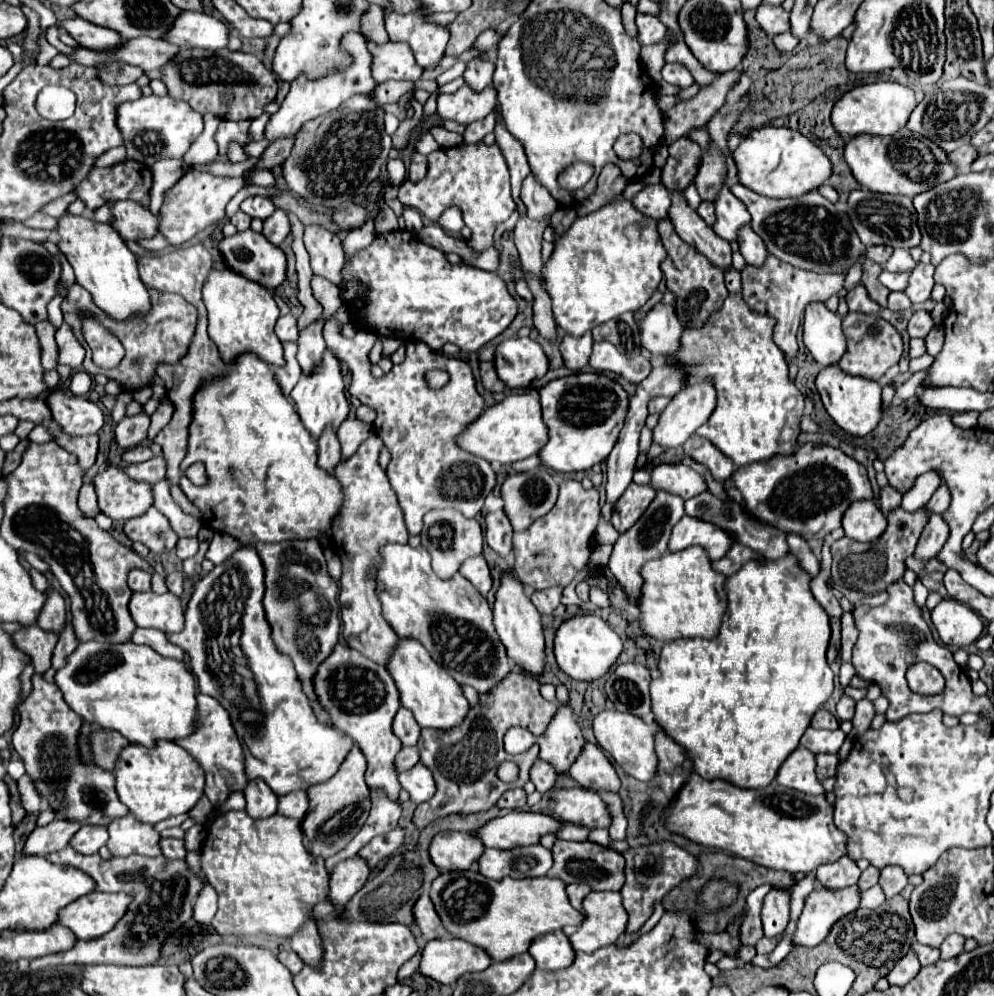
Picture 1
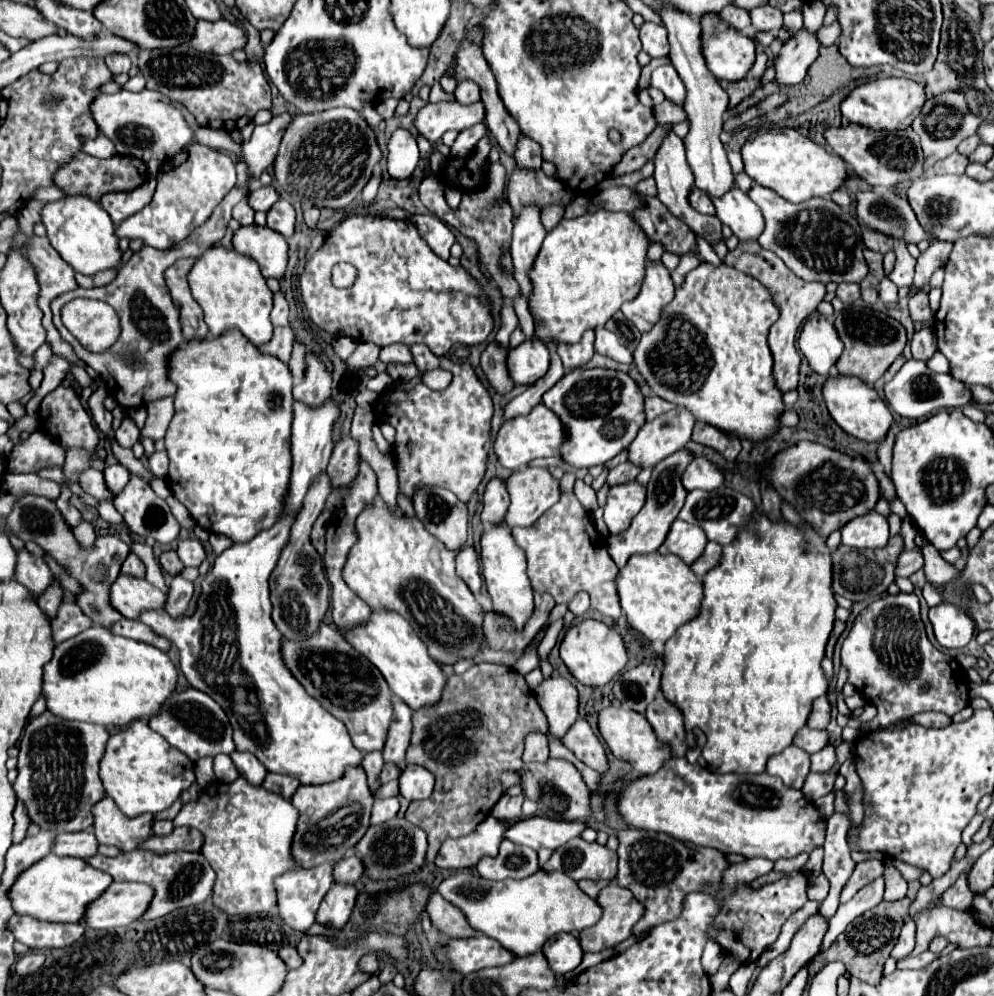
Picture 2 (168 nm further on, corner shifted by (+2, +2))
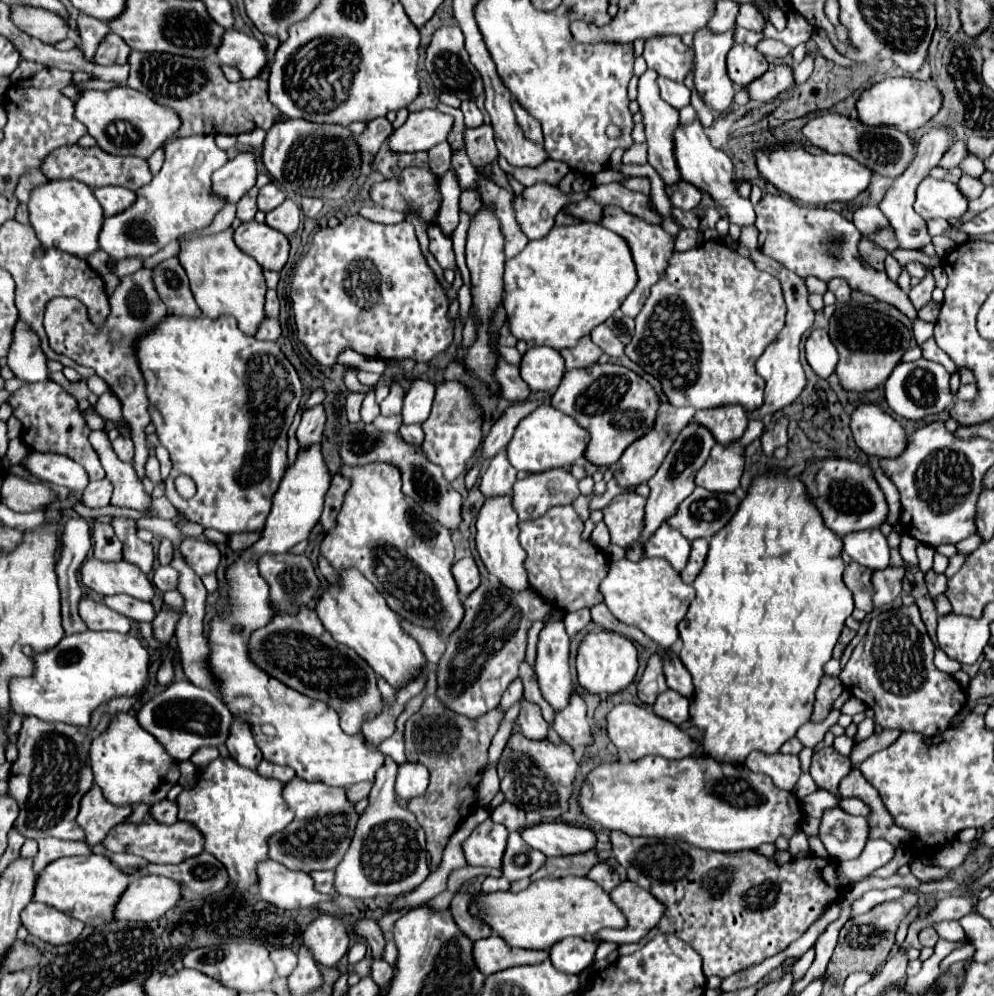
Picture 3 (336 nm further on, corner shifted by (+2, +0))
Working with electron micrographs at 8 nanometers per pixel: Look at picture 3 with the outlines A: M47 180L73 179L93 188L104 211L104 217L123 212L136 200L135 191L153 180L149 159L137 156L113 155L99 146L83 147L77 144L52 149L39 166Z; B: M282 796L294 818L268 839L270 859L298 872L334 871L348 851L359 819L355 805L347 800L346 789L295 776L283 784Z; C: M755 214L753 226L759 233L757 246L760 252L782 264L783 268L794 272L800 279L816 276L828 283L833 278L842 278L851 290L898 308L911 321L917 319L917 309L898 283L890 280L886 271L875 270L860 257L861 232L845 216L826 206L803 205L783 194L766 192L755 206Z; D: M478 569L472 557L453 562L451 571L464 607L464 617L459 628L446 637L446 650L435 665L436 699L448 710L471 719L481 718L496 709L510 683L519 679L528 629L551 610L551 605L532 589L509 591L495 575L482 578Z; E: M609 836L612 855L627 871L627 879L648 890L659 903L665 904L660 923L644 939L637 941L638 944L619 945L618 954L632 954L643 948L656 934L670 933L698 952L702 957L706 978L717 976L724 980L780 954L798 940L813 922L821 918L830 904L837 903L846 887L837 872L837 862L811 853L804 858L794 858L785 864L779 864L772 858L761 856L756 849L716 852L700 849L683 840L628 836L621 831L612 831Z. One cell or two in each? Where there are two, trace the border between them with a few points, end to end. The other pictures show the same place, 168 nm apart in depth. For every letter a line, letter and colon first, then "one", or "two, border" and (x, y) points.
A: two, border (93, 189), (104, 185), (120, 185), (134, 191)
B: one
C: one
D: two, border (483, 578), (474, 590), (461, 599)
E: one

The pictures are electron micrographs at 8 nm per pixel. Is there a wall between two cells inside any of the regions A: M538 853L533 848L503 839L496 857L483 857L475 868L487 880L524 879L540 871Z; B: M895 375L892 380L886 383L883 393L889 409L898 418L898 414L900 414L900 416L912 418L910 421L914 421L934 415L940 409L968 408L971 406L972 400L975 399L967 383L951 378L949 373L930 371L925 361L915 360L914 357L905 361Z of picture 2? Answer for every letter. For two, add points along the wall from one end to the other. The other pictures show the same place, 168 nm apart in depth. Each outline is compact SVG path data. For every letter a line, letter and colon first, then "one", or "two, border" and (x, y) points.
A: one
B: one

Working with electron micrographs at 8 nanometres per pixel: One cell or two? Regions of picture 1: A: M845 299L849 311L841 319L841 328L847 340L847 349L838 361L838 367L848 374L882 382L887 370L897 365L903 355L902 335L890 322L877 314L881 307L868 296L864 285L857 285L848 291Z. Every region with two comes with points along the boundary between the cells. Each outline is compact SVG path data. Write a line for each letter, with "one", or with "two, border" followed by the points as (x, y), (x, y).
A: two, border (849, 311), (863, 312), (876, 314)

